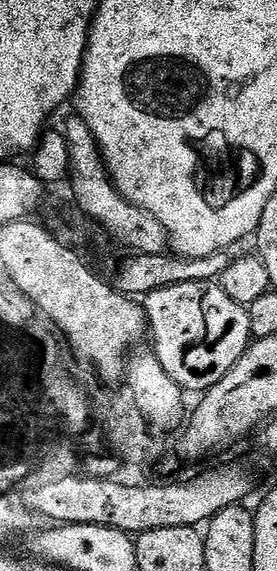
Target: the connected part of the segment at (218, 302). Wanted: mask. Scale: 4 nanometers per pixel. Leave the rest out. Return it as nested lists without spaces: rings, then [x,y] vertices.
[[[187,283],[186,285],[170,285],[166,289],[151,291],[143,296],[142,311],[146,323],[152,326],[152,347],[155,360],[161,363],[162,369],[183,389],[189,392],[203,393],[216,382],[217,378],[227,373],[237,354],[236,322],[241,322],[242,311],[234,300],[223,294],[211,295],[209,288],[202,283]]]

